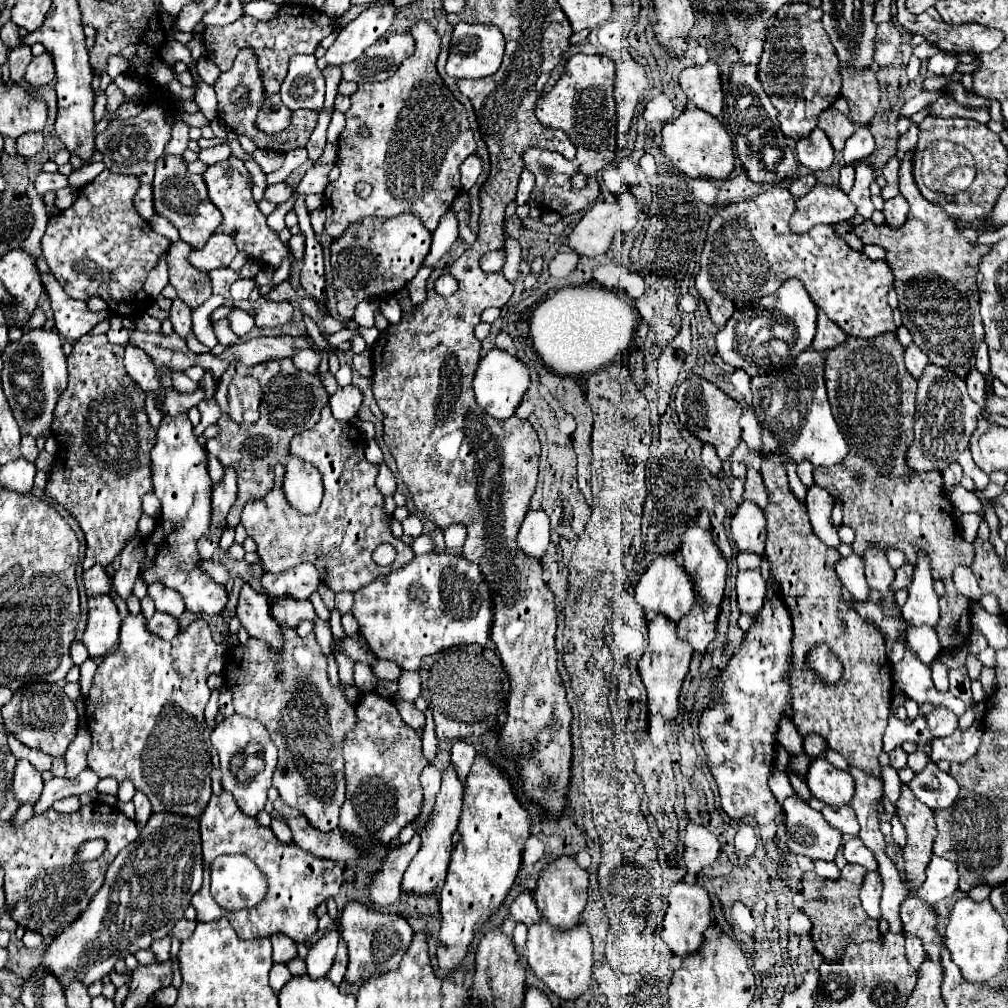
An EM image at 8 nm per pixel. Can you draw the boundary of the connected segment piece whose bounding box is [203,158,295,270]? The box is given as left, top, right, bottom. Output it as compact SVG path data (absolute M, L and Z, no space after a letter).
M227 158L223 162L209 166L209 170L203 174L203 178L205 178L205 184L209 188L211 202L223 214L223 222L221 222L221 226L217 226L217 232L233 236L237 250L245 252L251 260L265 264L273 270L277 270L281 266L283 258L289 258L291 264L295 262L291 248L285 242L281 242L279 234L267 226L265 214L257 208L257 202L253 200L253 194L251 194L251 186L253 186L251 174L239 158Z

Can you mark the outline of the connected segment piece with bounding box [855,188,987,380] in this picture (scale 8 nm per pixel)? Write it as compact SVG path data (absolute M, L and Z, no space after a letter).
M919 188L917 198L909 198L909 206L911 212L903 228L895 230L887 224L877 228L871 220L865 220L855 226L855 234L863 244L879 244L887 250L887 262L895 274L903 326L911 332L913 342L929 356L931 364L965 380L975 368L975 354L983 340L975 276L987 248L975 250L959 234L959 228L947 218L947 214L921 196Z

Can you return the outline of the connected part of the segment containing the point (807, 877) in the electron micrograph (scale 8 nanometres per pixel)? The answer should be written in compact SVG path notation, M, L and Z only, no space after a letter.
M845 864L841 870L841 876L837 880L827 880L817 876L815 872L805 872L801 876L801 886L807 886L805 890L805 904L803 912L809 916L813 928L811 928L811 940L815 950L827 960L833 962L841 958L847 944L861 944L865 940L881 938L877 930L877 920L869 918L859 902L859 888L863 882L863 866L859 864Z

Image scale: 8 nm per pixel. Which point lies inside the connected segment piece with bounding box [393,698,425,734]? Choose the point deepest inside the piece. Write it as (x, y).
(410, 714)

